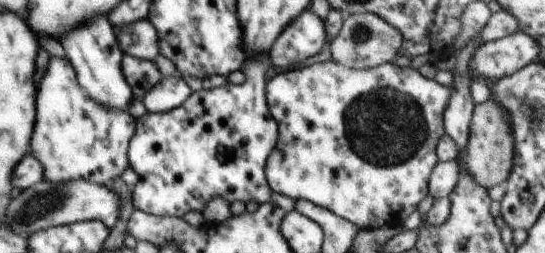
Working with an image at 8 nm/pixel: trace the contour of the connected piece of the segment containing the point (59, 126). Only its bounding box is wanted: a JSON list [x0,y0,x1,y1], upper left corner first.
[30,59,136,187]

